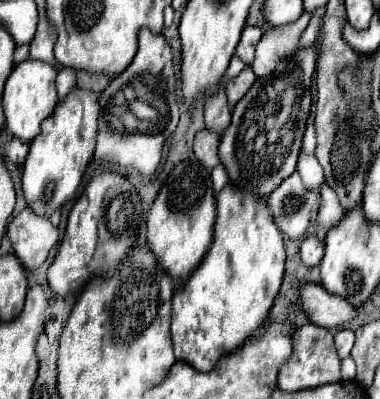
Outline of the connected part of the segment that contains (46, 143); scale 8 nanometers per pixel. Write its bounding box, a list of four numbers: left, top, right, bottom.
[23,88,97,216]

